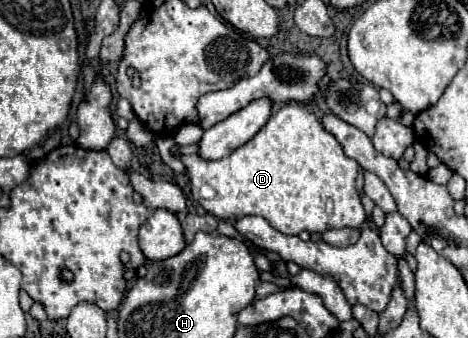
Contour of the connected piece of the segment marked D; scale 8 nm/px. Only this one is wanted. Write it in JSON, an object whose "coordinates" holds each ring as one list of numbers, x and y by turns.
{"coordinates":[[299,104,281,106,275,114,271,114,267,124,247,144,239,146,235,152,231,152,221,160,207,162,197,154,180,155,179,148,178,145,174,145,171,154,183,160,183,164,187,166,193,200,217,218,237,220,241,216,257,214,263,216,275,230,283,234,299,234,303,230,311,234,315,232,323,234,331,228,345,228,345,226,359,228,367,218,359,192,355,188,359,164,343,154,343,148,339,146,337,138,327,130,323,130,323,124,305,106]]}

